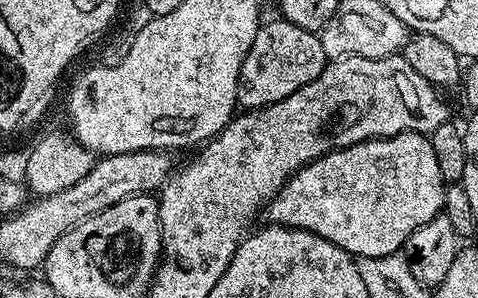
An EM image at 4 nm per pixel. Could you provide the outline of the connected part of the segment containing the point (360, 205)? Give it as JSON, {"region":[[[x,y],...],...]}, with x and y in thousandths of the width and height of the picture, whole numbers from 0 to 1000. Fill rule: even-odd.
{"region":[[[835,450],[703,500],[646,554],[632,554],[628,584],[607,594],[579,641],[567,701],[579,711],[577,752],[651,775],[701,815],[701,829],[728,836],[741,869],[808,862],[845,839],[847,809],[885,748],[925,725],[933,631],[935,611],[918,587],[918,547],[910,547],[910,507],[897,487],[895,456]]]}

